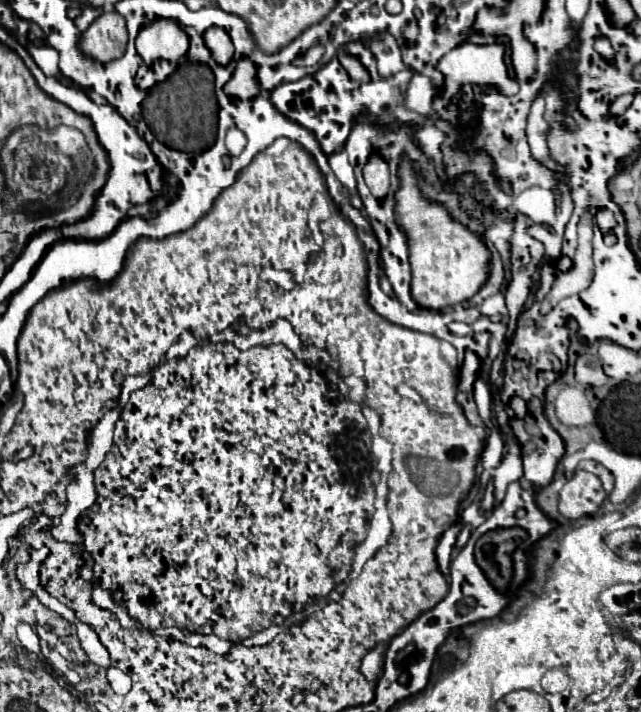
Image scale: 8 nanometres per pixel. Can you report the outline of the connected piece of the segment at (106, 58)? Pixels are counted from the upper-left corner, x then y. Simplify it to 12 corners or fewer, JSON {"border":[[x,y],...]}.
{"border":[[106,8],[80,36],[80,50],[110,62],[126,52],[124,18]]}

